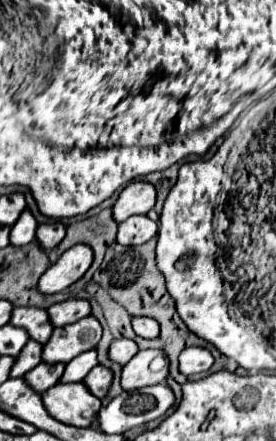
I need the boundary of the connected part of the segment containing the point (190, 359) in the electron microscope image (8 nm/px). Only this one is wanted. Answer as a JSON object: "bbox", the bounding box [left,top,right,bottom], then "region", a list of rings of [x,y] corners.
{"bbox":[178,347,214,375],"region":[[[188,347],[178,357],[178,369],[182,375],[198,375],[212,367],[214,357],[204,347]]]}

